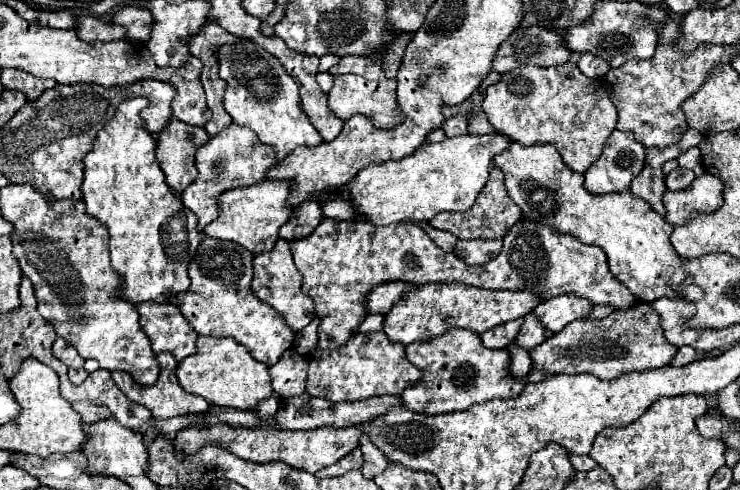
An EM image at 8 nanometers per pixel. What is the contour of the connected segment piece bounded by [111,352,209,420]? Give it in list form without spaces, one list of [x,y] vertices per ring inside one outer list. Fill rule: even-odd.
[[[167,352],[167,354],[159,354],[157,360],[159,360],[159,366],[161,366],[161,372],[159,372],[159,380],[157,380],[153,386],[135,384],[135,382],[131,380],[131,376],[125,376],[125,372],[111,372],[115,384],[119,386],[119,390],[121,390],[129,400],[135,400],[137,404],[149,408],[151,414],[153,414],[153,418],[157,418],[157,420],[161,420],[161,418],[173,418],[173,416],[187,416],[187,414],[203,414],[203,412],[209,408],[209,404],[207,404],[207,400],[203,400],[201,396],[183,392],[183,388],[179,386],[177,378],[175,378],[175,368],[177,368],[175,356],[171,356],[171,354]]]

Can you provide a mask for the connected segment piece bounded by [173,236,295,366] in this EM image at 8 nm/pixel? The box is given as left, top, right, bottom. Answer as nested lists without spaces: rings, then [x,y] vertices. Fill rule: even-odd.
[[[205,236],[199,244],[195,258],[189,264],[191,286],[187,292],[177,294],[177,302],[173,304],[191,322],[197,334],[231,336],[239,344],[247,346],[255,360],[273,366],[279,360],[279,356],[293,346],[295,334],[289,330],[279,312],[275,312],[269,304],[257,300],[251,294],[251,262],[253,254],[241,244]]]

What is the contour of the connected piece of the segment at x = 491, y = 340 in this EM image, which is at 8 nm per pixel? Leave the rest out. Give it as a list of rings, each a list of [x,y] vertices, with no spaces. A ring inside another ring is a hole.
[[[517,318],[517,320],[513,320],[513,322],[501,324],[501,326],[497,326],[497,328],[491,328],[491,330],[487,330],[487,332],[483,332],[483,334],[481,334],[481,340],[483,340],[483,344],[485,344],[487,348],[493,348],[493,350],[507,348],[507,346],[515,340],[515,336],[517,336],[521,324],[523,324],[523,318]]]

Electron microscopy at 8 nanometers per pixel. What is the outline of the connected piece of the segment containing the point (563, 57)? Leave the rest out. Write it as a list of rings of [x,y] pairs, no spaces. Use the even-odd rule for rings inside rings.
[[[527,26],[515,30],[499,48],[495,56],[495,70],[505,74],[519,66],[553,66],[569,60],[569,48],[563,46],[561,36],[541,26]]]

